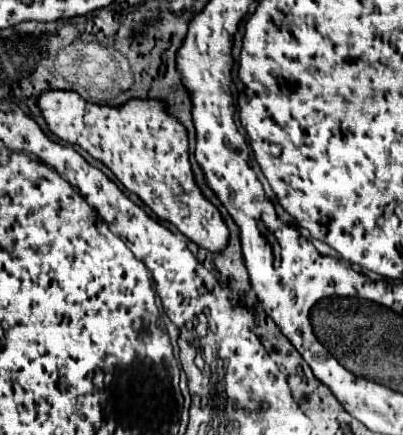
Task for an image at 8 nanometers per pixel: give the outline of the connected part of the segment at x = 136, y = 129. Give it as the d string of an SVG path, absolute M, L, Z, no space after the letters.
M55 90L55 92L45 92L39 96L39 108L55 136L59 136L61 140L69 144L81 146L93 158L101 160L129 192L137 194L159 218L175 224L179 232L183 232L197 246L207 248L211 252L221 252L227 246L229 230L219 210L195 186L191 162L189 162L187 130L183 124L179 124L173 116L165 112L159 100L129 100L121 108L111 108L111 106L99 106L99 104L87 102L77 92Z

